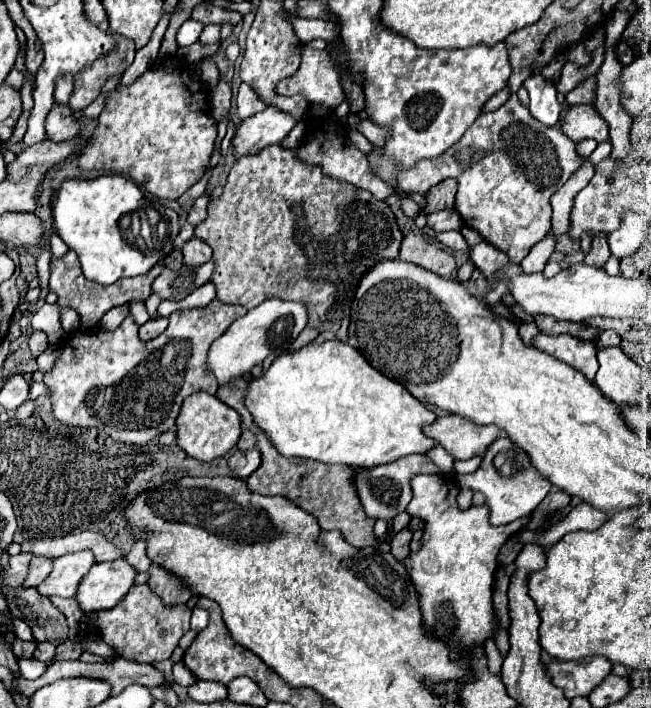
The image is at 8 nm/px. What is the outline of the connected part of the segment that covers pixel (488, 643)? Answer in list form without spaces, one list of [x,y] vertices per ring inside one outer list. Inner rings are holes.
[[[493,638],[487,639],[484,644],[484,649],[487,654],[488,668],[490,672],[493,674],[501,674],[501,666],[504,657],[497,649],[495,640]]]

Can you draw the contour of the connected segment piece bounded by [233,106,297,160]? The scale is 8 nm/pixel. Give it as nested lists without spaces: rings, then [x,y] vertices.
[[[273,106],[243,120],[233,138],[235,158],[239,160],[243,156],[261,152],[271,144],[279,144],[295,124],[297,120],[291,114],[285,114]]]

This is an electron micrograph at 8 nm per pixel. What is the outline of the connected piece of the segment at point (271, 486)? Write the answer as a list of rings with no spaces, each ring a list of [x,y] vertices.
[[[261,432],[255,434],[263,462],[247,480],[251,492],[265,496],[275,496],[275,494],[285,496],[295,506],[313,514],[323,530],[339,530],[345,536],[345,540],[355,548],[365,548],[365,546],[375,548],[379,544],[373,534],[375,518],[369,518],[363,512],[359,494],[353,484],[357,468],[351,468],[347,464],[323,464],[307,458],[285,458],[273,448],[273,444],[265,436],[261,436]]]

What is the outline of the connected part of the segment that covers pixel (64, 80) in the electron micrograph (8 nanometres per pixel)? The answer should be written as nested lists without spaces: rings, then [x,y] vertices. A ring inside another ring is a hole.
[[[61,76],[61,80],[57,80],[57,84],[55,84],[57,104],[67,104],[71,92],[73,92],[73,76]]]

